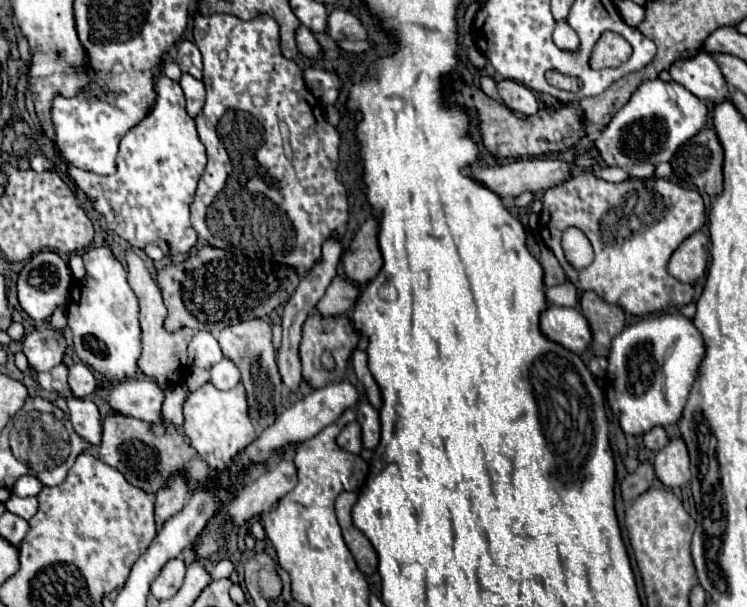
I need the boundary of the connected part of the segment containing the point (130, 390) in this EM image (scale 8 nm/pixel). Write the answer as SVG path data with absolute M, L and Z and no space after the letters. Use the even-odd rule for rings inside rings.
M149 377L125 381L107 391L107 405L111 413L143 419L157 427L161 427L163 423L163 413L161 413L163 399L165 399L165 389L155 379Z

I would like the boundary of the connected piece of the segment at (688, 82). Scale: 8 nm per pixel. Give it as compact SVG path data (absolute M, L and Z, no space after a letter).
M701 51L697 57L687 61L677 61L669 69L673 81L681 83L687 91L697 95L701 101L723 103L731 97L727 81L717 65L717 61L707 53Z

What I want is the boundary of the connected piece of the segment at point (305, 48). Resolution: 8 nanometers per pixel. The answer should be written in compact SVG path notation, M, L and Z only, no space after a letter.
M301 25L297 29L295 39L297 39L297 47L299 47L299 51L303 55L307 55L307 57L321 57L321 47L319 47L317 39L313 37L313 33L305 25Z

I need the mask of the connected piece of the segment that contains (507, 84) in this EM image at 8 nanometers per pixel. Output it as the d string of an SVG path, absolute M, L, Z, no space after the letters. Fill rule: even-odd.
M501 79L497 83L497 89L499 89L501 99L509 107L513 107L513 109L517 109L517 111L521 111L525 115L535 115L539 111L539 101L537 101L535 93L531 89L527 89L525 85L521 85L517 81Z

